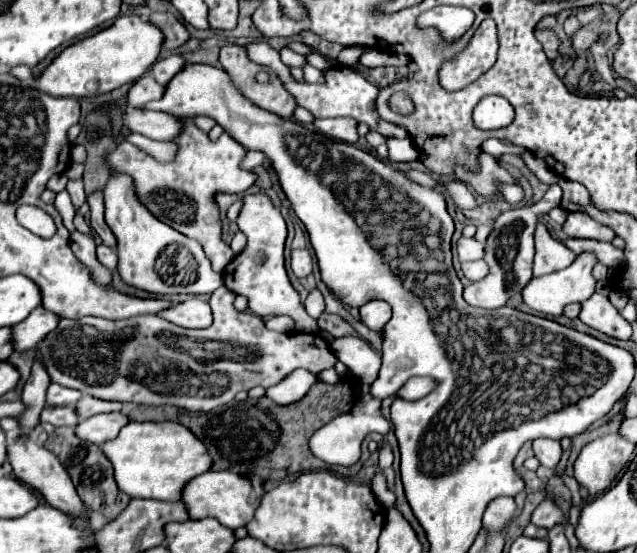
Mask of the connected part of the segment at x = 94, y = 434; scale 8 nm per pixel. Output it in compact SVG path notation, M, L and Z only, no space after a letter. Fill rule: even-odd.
M102 413L102 415L94 415L82 423L76 425L76 435L80 435L82 439L102 445L110 439L114 439L120 429L124 425L128 425L130 419L124 413Z

